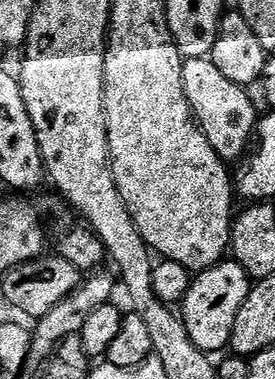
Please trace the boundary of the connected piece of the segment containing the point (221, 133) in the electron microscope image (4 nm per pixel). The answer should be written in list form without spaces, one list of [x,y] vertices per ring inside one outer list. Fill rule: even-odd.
[[[208,57],[184,59],[184,77],[186,97],[192,107],[193,117],[210,145],[214,147],[214,151],[218,153],[218,157],[228,165],[243,160],[258,126],[256,103],[248,96],[249,92],[234,85],[234,81],[222,77],[218,65],[214,65]]]

